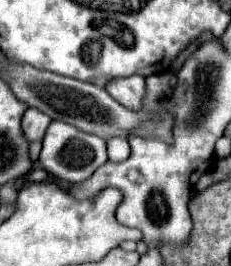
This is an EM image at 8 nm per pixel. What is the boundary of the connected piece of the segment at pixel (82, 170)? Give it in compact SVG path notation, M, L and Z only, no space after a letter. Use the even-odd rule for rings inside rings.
M53 120L49 124L45 138L43 138L39 166L43 170L47 170L49 174L53 174L55 178L67 180L69 184L81 182L85 178L89 178L101 164L105 164L105 160L107 160L107 154L105 154L105 140L103 138L97 138L95 134L87 134L83 130L77 130L61 120Z

